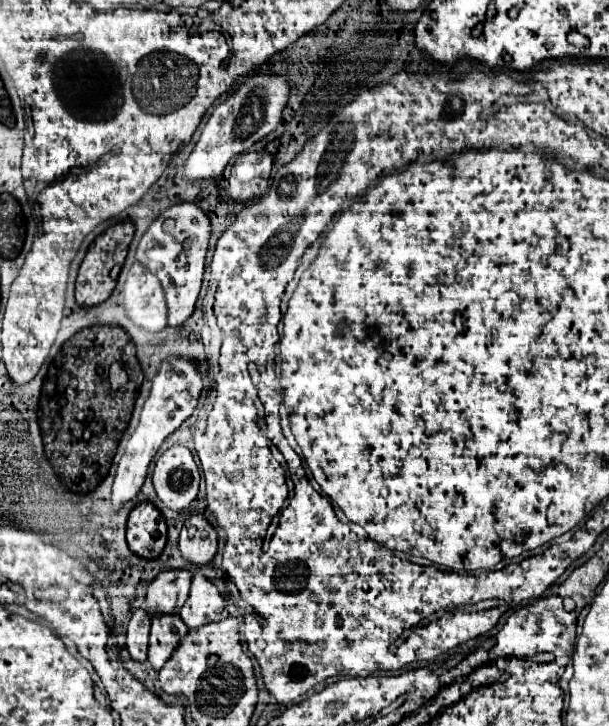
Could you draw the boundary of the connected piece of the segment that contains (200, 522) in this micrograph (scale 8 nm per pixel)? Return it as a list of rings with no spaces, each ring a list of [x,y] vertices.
[[[191,515],[187,517],[181,535],[179,535],[179,551],[181,555],[191,561],[205,565],[217,553],[217,533],[205,515]]]

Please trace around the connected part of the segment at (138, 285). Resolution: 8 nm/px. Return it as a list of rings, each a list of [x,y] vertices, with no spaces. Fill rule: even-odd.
[[[133,263],[125,283],[125,307],[133,323],[147,331],[167,327],[167,301],[159,279],[141,263]]]

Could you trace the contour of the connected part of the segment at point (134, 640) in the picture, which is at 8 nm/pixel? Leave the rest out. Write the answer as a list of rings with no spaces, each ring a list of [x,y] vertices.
[[[143,609],[135,611],[129,621],[129,627],[127,627],[127,649],[135,661],[147,659],[149,627],[151,627],[151,617],[147,615],[147,611],[143,611]]]

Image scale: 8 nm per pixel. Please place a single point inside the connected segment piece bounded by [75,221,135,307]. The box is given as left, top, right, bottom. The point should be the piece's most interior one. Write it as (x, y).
(98, 273)

